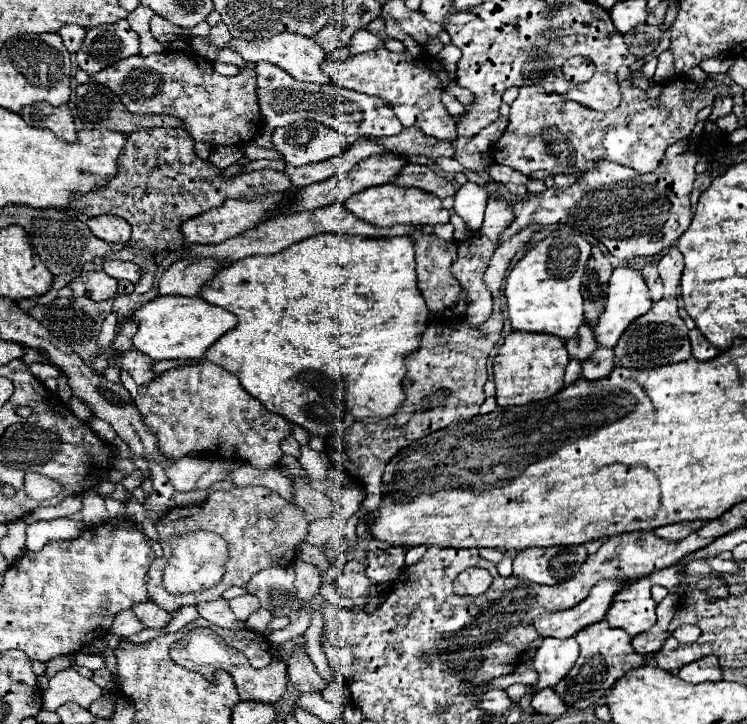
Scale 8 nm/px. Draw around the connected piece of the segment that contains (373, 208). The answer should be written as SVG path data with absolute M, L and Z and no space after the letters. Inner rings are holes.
M386 184L386 186L372 186L368 190L362 190L360 194L350 196L344 206L356 214L358 218L376 224L376 226L394 226L394 224L446 224L450 222L450 210L442 206L438 196L430 192L422 192L416 188L402 188L396 184Z

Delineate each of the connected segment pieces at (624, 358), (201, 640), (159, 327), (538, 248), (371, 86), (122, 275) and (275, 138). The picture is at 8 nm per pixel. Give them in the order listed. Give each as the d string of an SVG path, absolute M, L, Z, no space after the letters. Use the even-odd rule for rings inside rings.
M668 252L664 256L664 260L660 262L660 268L668 268L668 290L666 290L668 298L654 302L652 310L648 314L640 316L626 328L626 332L620 336L618 344L614 346L616 366L644 370L644 368L656 368L656 366L666 366L666 364L674 364L674 362L684 362L686 358L692 356L688 328L678 314L678 300L676 300L676 288L680 282L680 258L672 258Z
M194 628L184 638L180 638L176 644L172 644L170 658L188 670L194 670L202 676L206 676L206 670L226 670L238 688L240 700L258 700L258 702L278 702L286 690L288 678L286 678L286 662L284 660L272 660L266 668L254 670L246 656L234 648L230 648L214 630L210 628Z
M158 296L134 312L138 332L134 348L148 354L152 360L188 358L202 360L206 350L228 330L236 328L236 316L220 306L208 304L200 296Z
M562 228L554 236L544 238L512 268L506 278L508 316L514 330L552 334L568 342L578 334L584 322L584 298L580 294L586 264L590 260L590 244L580 232Z
M378 46L376 50L358 54L344 62L324 60L322 70L330 76L330 82L340 88L384 98L404 126L418 126L438 140L456 140L456 124L440 100L442 86L438 76L434 76L434 68L424 60L412 58L410 52L390 52L384 46ZM420 62L422 66L418 66Z
M106 260L104 272L116 280L128 280L132 284L136 284L142 276L140 266L136 266L134 262L120 262L120 260Z
M298 120L290 126L276 128L272 134L272 146L288 164L304 166L336 156L348 148L348 142L344 134L330 126L322 126L314 120Z

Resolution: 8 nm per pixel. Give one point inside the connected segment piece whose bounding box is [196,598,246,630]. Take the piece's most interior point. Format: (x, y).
(219, 613)

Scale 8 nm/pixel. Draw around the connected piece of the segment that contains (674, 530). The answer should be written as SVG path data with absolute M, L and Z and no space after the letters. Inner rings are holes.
M694 520L694 522L678 522L678 524L668 524L668 526L660 526L654 530L656 536L664 538L664 540L682 540L686 538L690 532L702 528L702 520Z

